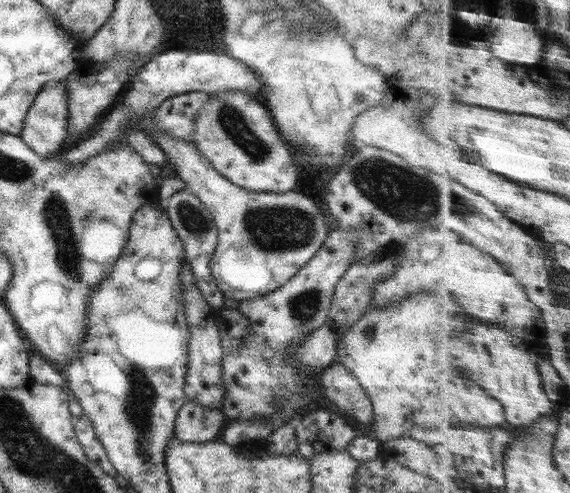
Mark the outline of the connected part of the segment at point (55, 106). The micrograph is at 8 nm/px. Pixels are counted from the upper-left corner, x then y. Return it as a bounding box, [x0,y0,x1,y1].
[18,79,70,159]

